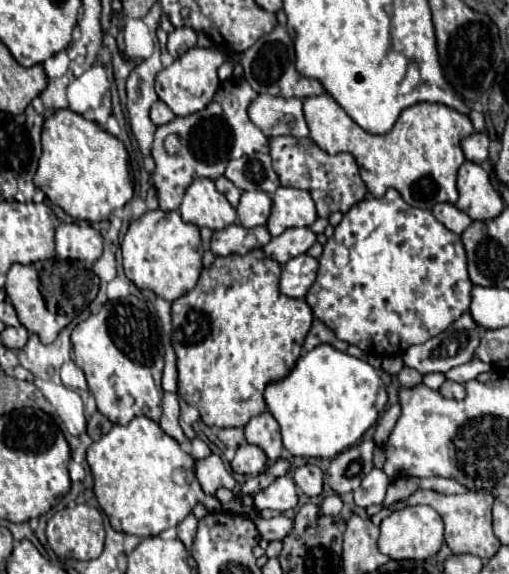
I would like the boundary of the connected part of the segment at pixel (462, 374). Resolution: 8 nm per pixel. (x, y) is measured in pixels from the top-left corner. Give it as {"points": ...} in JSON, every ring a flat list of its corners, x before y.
{"points":[[474,358,474,360,470,360,470,362,462,364,462,366,450,368,450,370,446,372,446,378,448,378,448,380,454,380,454,382,460,382,460,384,466,384,468,380,474,380,478,374,488,372,488,370,490,370,488,364,484,364,482,360]]}

